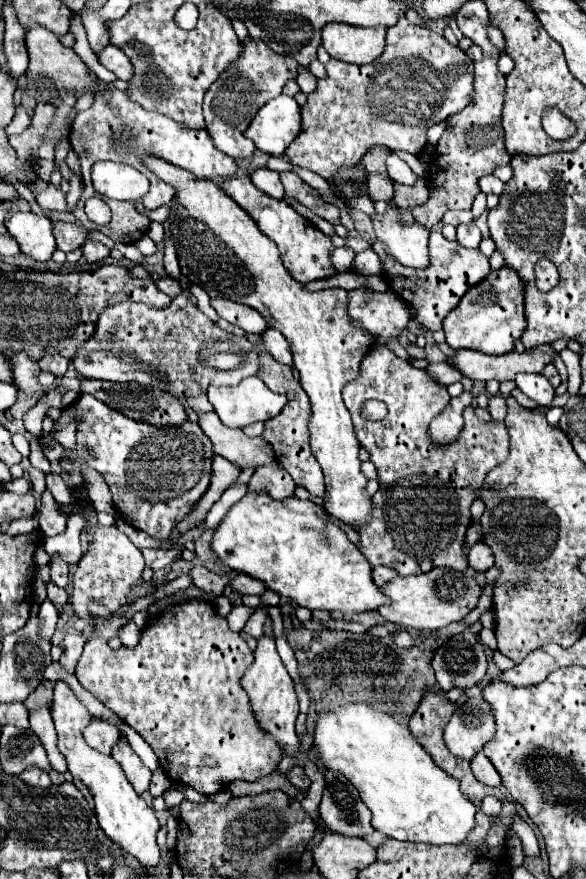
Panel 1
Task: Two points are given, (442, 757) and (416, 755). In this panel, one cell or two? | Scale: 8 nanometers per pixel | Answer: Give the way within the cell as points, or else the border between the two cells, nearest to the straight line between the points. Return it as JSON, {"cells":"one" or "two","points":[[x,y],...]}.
{"cells":"two","points":[[409,725],[412,736],[426,749],[426,752],[430,754],[434,762],[460,782],[462,792]]}

